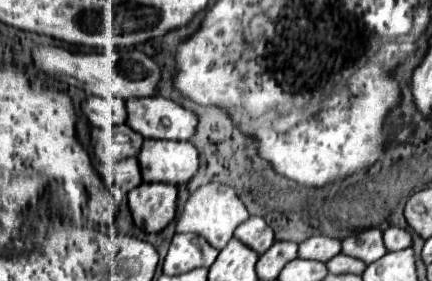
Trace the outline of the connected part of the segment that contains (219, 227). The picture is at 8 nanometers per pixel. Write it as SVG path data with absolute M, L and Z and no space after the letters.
M209 182L205 186L199 186L195 192L191 192L191 196L183 204L179 216L175 218L175 232L193 232L193 234L199 234L211 246L215 246L217 250L221 250L233 238L235 228L241 222L245 222L247 218L249 218L249 212L243 206L243 202L237 198L235 190L231 186L219 184L219 182Z

